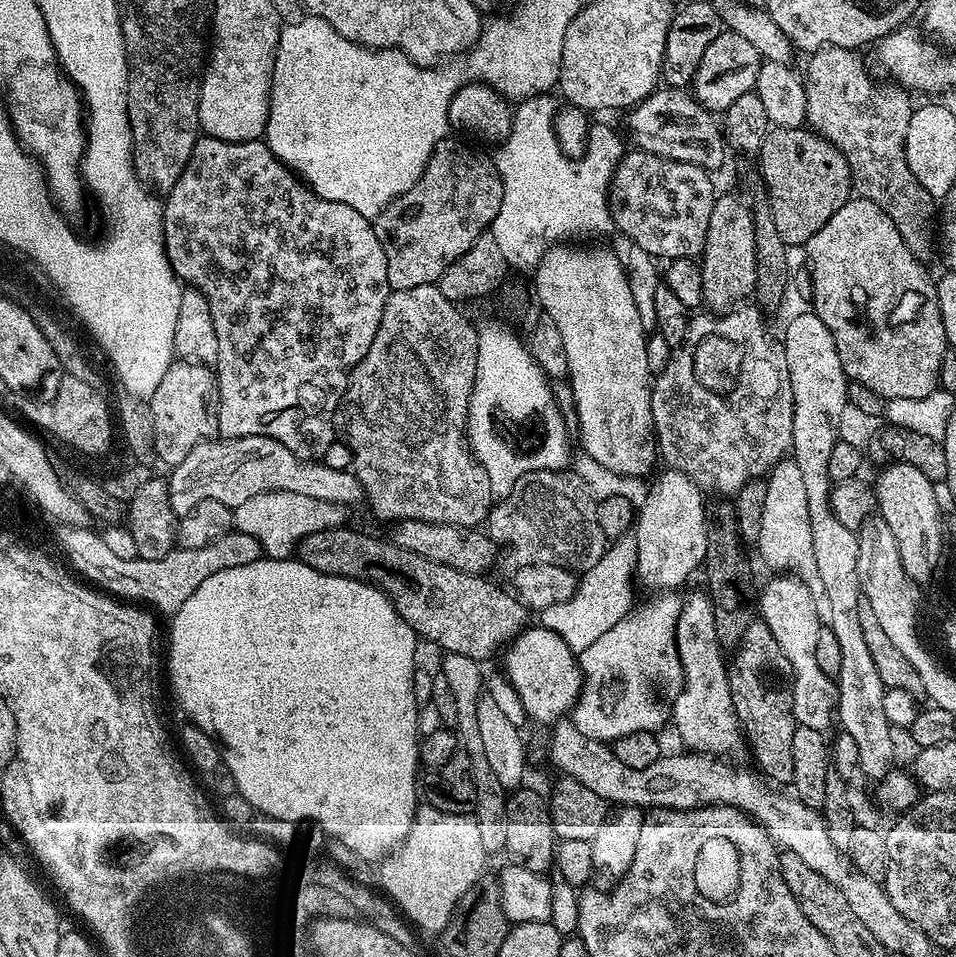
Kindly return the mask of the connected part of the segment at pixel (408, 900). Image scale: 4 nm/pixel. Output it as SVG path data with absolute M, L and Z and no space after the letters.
M420 806L416 809L416 816L412 820L412 829L408 837L401 842L400 847L392 855L384 857L379 865L379 868L381 867L379 887L383 895L387 896L417 929L420 927L424 932L440 934L451 922L461 898L485 875L484 859L486 859L484 843L475 815L450 814L437 808Z

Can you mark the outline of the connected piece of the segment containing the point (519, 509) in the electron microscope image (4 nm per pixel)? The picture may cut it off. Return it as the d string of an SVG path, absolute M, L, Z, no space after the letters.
M574 470L527 472L510 494L497 499L486 521L486 533L501 549L512 551L513 565L549 564L583 574L598 565L610 541L598 526L597 501Z

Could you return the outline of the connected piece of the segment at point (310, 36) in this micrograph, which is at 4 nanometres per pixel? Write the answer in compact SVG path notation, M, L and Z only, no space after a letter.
M305 15L293 24L285 23L280 29L278 38L278 50L274 62L274 74L272 75L272 93L270 94L270 110L268 121L264 127L262 137L269 150L279 158L303 183L307 184L317 196L330 202L342 202L346 206L354 206L358 214L362 214L367 220L375 221L376 216L384 207L397 196L406 194L420 179L428 168L428 159L439 140L445 139L449 131L448 111L451 99L466 83L464 72L460 68L444 68L448 66L421 66L414 63L404 52L396 48L365 48L362 44L356 44L353 40L347 40L340 36L330 22L326 22L317 16Z

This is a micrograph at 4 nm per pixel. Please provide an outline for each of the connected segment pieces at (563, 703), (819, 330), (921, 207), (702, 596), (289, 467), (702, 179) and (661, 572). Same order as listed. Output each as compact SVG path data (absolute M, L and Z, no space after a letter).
M530 626L507 645L505 654L504 674L513 684L532 722L555 725L575 707L583 676L579 659L558 634L541 626Z
M805 310L796 315L786 326L782 335L786 364L790 375L791 393L794 394L794 428L791 430L792 451L790 458L798 466L805 486L807 513L810 517L811 546L814 547L814 558L818 567L819 578L823 584L823 597L828 600L830 621L828 627L838 639L841 647L842 663L839 666L837 681L837 721L839 727L850 734L857 743L859 756L859 773L873 782L885 778L893 767L892 760L896 752L894 735L891 724L882 711L882 698L885 697L885 686L878 674L874 660L867 649L866 638L863 637L861 622L859 621L858 606L861 602L860 581L857 578L858 544L857 533L844 526L838 520L831 508L831 494L834 481L830 478L830 457L834 446L840 442L838 430L844 422L844 408L848 399L848 379L838 356L837 344L833 334L827 330L815 312Z
M838 46L820 48L811 53L809 60L812 61L808 64L808 76L806 72L804 85L808 107L807 123L811 131L829 140L844 155L850 166L855 195L859 199L874 202L874 206L882 206L882 210L890 214L890 222L898 226L898 234L902 234L902 242L906 242L910 254L914 254L922 262L928 262L932 256L932 243L935 245L938 240L938 204L930 193L922 188L918 179L914 178L910 166L907 165L906 134L914 109L913 97L895 82L875 84L868 77L860 55L859 51Z
M703 591L696 592L693 596L683 597L680 617L676 623L676 649L680 659L682 683L679 685L680 693L677 694L672 708L670 704L670 724L676 727L681 742L688 747L685 749L696 754L711 754L717 758L728 758L731 752L739 750L740 744L742 748L742 729L732 701L732 691L728 681L729 665L726 663L726 656L724 660L725 653L722 651L718 632L715 629L714 606L710 596Z
M240 436L237 440L223 438L209 438L202 441L181 464L171 469L172 477L167 477L168 504L172 511L183 514L193 508L198 502L206 498L214 498L214 502L222 502L226 507L235 509L242 502L254 498L254 494L263 492L293 492L294 494L306 494L306 498L318 498L331 504L349 506L365 499L364 488L358 482L352 470L347 468L331 468L322 462L300 460L282 442L265 436Z
M625 151L608 190L615 231L620 231L626 241L642 247L660 262L699 257L710 226L710 210L714 210L718 195L718 189L708 176L711 175L707 168L674 162L649 152Z
M669 468L654 482L651 481L647 489L634 525L637 540L636 580L652 592L673 591L703 565L708 523L705 497L688 476Z

